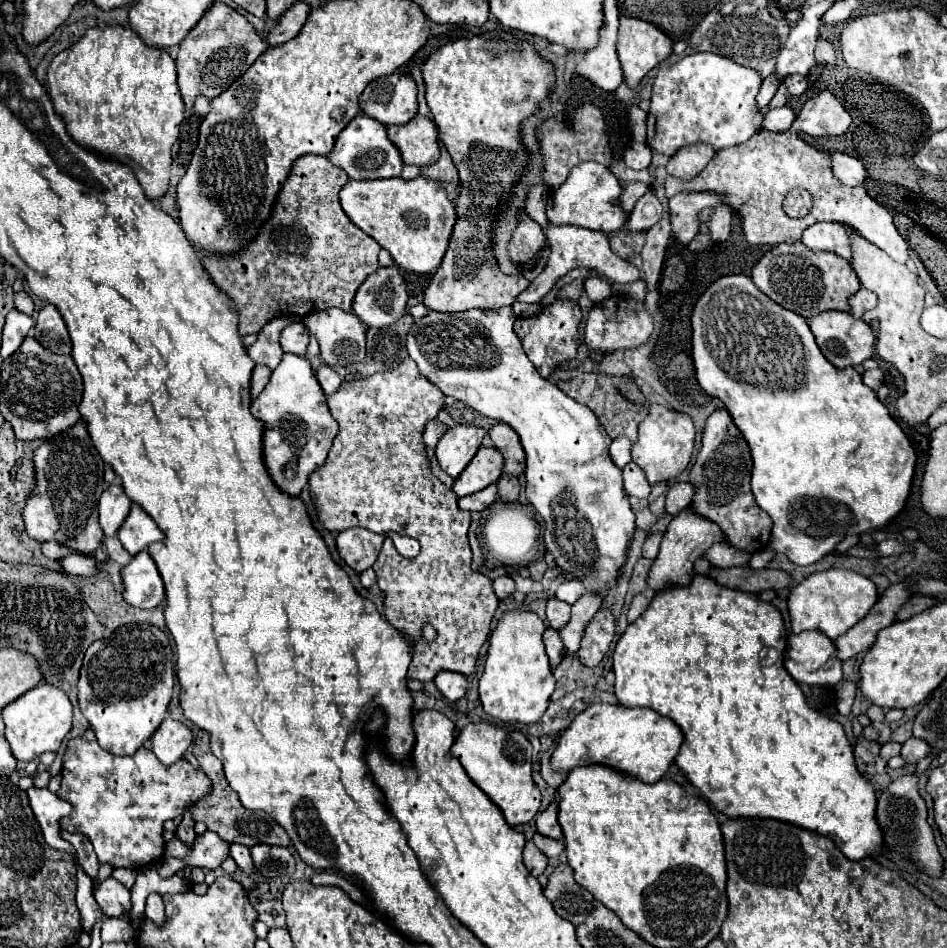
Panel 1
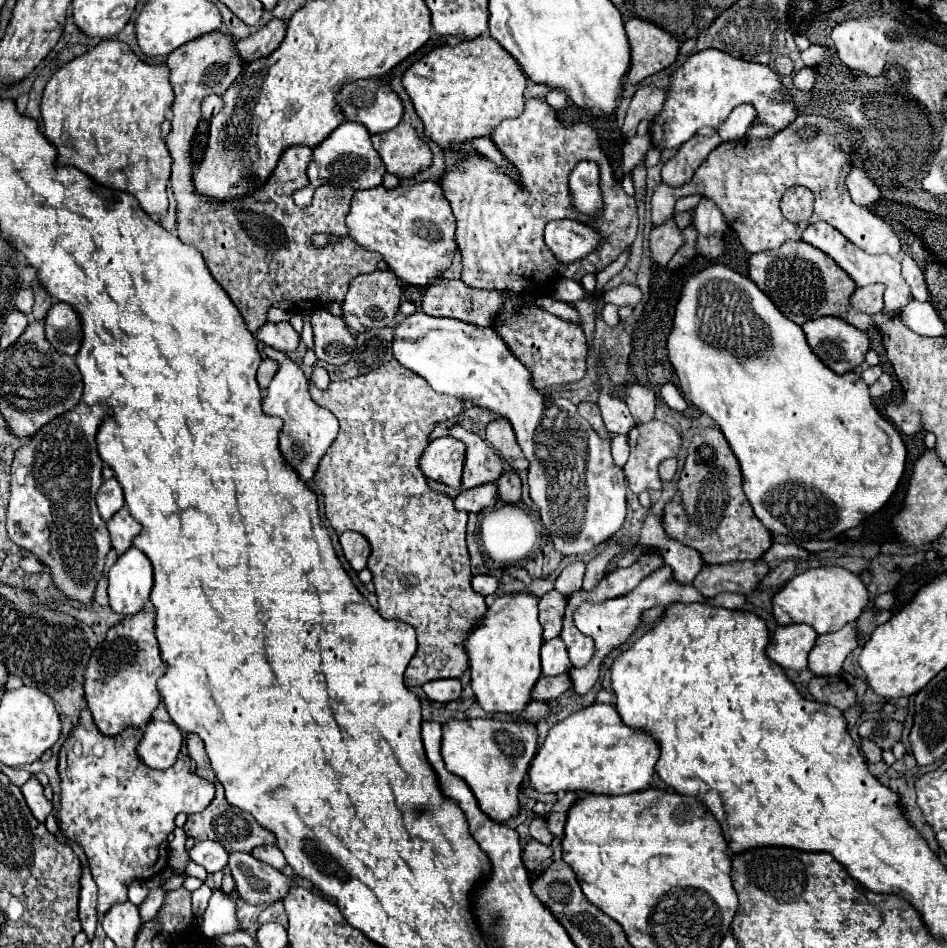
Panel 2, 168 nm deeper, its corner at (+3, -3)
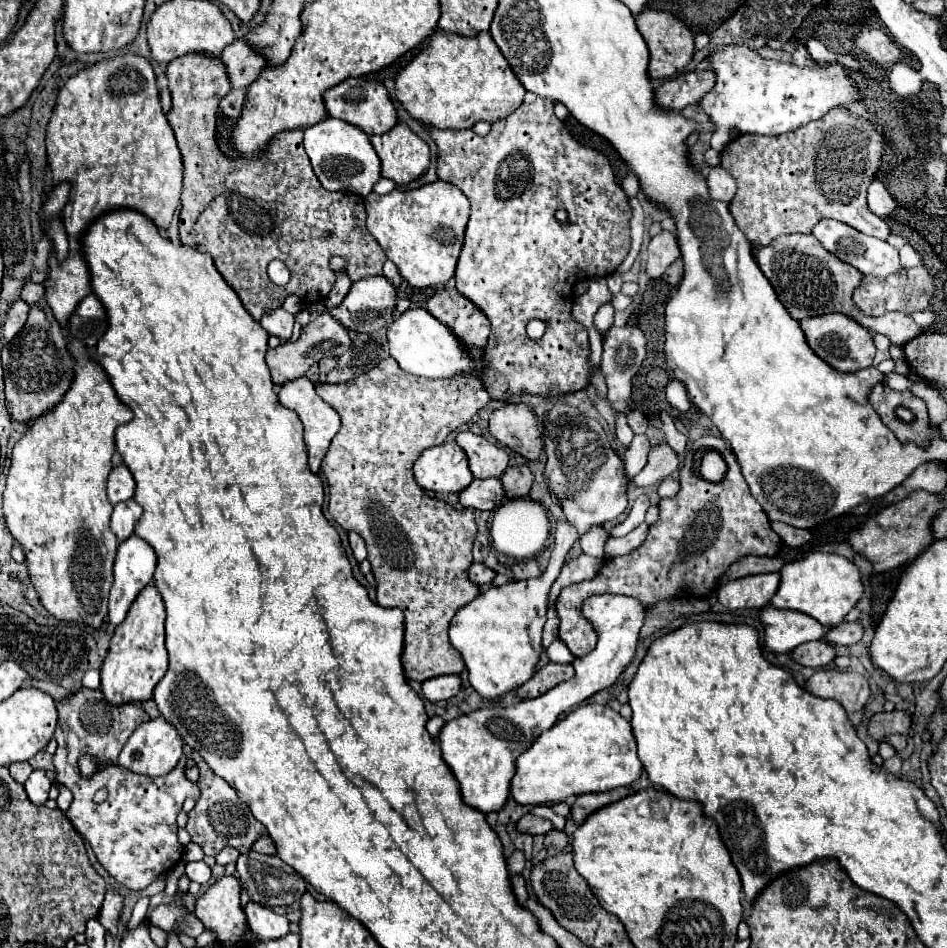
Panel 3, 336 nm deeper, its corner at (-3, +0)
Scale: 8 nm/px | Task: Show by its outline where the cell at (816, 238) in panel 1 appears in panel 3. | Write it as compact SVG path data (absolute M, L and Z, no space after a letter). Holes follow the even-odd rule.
M823 219L819 221L815 227L813 227L813 235L819 239L819 243L831 251L833 255L837 255L841 261L853 265L855 269L859 269L863 275L875 275L875 277L887 277L895 271L901 269L901 263L899 263L899 253L893 245L889 245L887 241L883 239L877 239L877 237L869 237L869 235L863 235L861 231L841 223L841 221L833 221L833 219Z

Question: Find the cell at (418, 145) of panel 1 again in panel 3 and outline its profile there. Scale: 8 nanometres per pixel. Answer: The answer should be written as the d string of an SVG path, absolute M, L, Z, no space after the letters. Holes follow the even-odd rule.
M397 123L383 135L373 135L371 143L381 159L381 177L407 185L419 179L429 167L429 147L405 123Z

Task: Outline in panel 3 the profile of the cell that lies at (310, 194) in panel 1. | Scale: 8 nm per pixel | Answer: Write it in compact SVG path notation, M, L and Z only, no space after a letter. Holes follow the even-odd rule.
M189 53L177 57L167 65L169 91L173 97L171 111L167 113L169 125L177 137L177 145L185 165L185 181L181 193L181 221L179 221L179 239L181 245L193 247L197 251L209 253L217 271L223 279L235 289L245 309L251 313L255 321L261 319L265 309L275 309L283 305L285 295L295 293L305 303L323 301L327 293L333 289L337 275L329 269L329 259L333 255L341 255L347 259L347 273L351 281L359 281L371 275L379 275L383 263L387 261L379 243L371 237L365 227L365 201L347 191L327 191L319 185L315 177L309 157L303 149L303 131L283 131L275 135L275 141L267 147L263 157L255 159L229 159L219 151L217 145L217 109L223 95L231 89L225 67L215 57L205 57L197 53ZM269 259L281 259L289 271L291 281L285 287L277 287L269 275L267 265Z

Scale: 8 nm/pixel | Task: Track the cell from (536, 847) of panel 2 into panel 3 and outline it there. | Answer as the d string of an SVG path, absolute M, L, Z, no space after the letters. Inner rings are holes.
M551 831L545 835L545 847L553 847L553 849L565 849L569 843L569 837L565 831Z

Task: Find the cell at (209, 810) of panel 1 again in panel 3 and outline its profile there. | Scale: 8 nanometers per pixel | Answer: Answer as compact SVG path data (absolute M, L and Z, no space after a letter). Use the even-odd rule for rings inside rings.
M197 751L191 753L191 759L197 763L199 769L197 785L201 789L201 797L197 805L189 811L189 821L187 821L187 831L193 843L197 843L205 855L213 855L213 857L227 845L239 849L241 853L247 853L261 835L267 835L267 829L251 815L247 803L239 799L237 791L229 783L225 783L219 775L211 773L209 765L201 759Z

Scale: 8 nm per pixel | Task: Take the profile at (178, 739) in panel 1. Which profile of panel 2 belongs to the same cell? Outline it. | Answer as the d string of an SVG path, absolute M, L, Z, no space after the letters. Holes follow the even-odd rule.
M151 720L145 728L141 744L137 748L139 758L157 770L165 770L175 764L177 754L181 752L183 736L181 730L173 722Z

